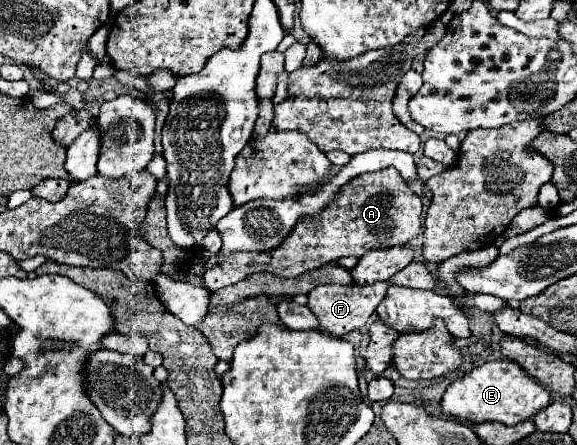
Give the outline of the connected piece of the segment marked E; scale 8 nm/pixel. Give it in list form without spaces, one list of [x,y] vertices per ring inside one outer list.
[[[495,360],[471,370],[463,378],[449,384],[441,400],[441,412],[457,420],[469,420],[473,424],[501,422],[505,426],[515,426],[523,420],[533,418],[539,410],[549,406],[549,402],[549,392],[535,380],[531,380],[525,370],[517,366],[517,362]]]

